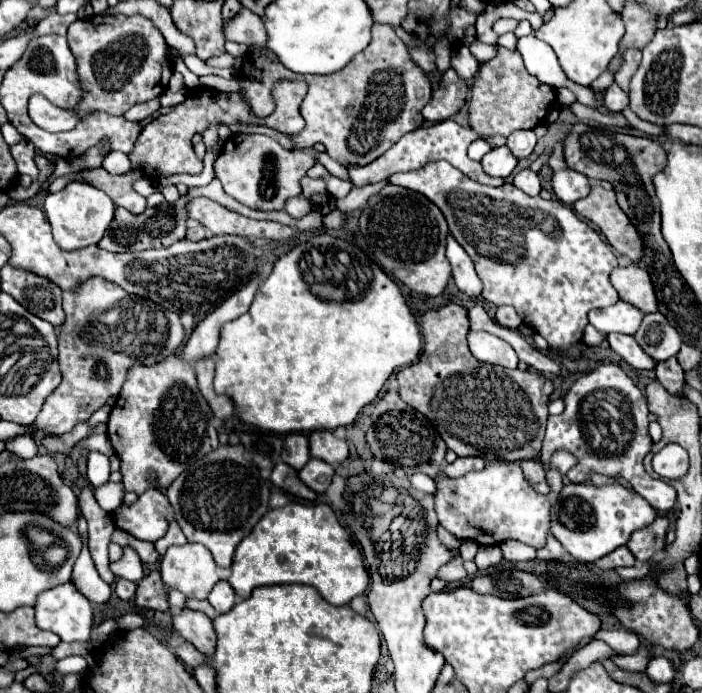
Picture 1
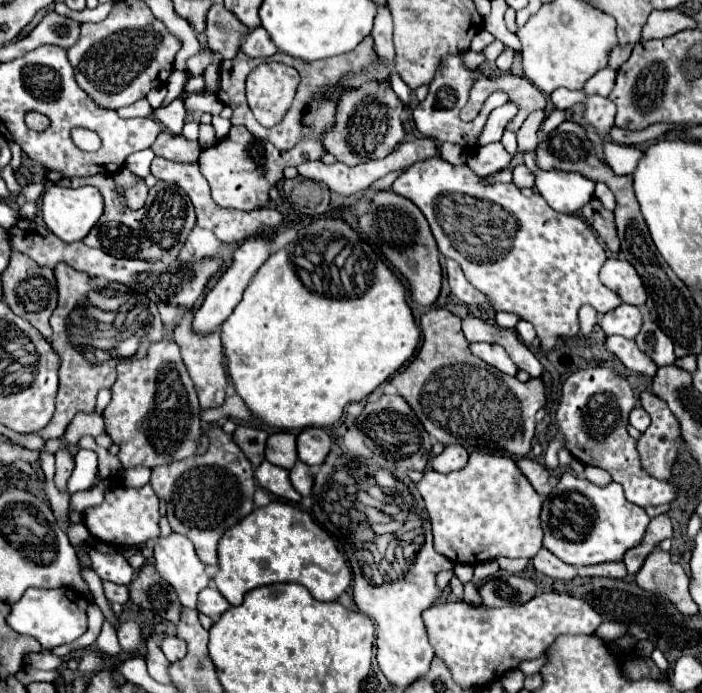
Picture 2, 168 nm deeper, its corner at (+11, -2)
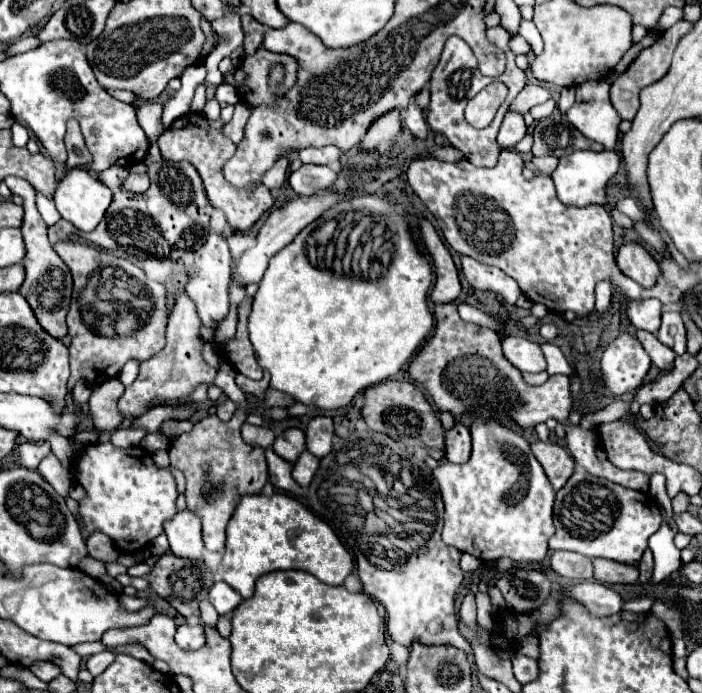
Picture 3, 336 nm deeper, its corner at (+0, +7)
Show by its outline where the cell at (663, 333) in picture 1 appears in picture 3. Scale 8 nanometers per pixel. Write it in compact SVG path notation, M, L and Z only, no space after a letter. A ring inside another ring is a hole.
M664 312L662 314L662 326L656 332L656 338L670 346L676 354L686 352L686 328L682 322L680 312Z

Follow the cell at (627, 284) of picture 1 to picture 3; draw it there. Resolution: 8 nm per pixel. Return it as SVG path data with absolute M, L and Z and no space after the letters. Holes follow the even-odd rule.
M628 242L628 244L620 246L618 256L616 256L616 264L622 270L622 274L636 280L644 288L654 286L660 276L658 262L638 242Z

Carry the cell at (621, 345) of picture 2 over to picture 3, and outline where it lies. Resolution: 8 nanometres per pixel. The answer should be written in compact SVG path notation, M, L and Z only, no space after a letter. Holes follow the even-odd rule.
M638 330L636 336L638 336L638 340L642 342L642 346L644 346L644 350L648 352L648 356L652 358L652 364L656 364L662 372L670 372L672 366L674 366L676 354L674 354L668 346L664 346L664 344L662 344L654 334L650 334L650 332Z

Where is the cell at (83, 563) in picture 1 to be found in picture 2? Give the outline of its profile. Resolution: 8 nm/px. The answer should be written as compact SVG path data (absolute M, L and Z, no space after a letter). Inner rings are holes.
M61 447L57 453L55 453L55 459L57 459L57 465L55 465L55 487L59 491L67 491L67 481L71 477L71 471L73 471L73 455L67 447Z

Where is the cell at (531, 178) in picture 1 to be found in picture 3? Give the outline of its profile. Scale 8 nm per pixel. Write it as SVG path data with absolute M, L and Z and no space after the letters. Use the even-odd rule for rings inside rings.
M540 156L540 158L532 158L534 166L544 172L544 174L552 174L558 166L558 158L556 156Z

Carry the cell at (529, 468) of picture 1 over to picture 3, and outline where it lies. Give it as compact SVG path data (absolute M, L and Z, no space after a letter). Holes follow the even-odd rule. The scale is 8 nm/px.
M534 442L532 452L536 460L542 464L552 488L560 490L574 472L572 456L554 442Z

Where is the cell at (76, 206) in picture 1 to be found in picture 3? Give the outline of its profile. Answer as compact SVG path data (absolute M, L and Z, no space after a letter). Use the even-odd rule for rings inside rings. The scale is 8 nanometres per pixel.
M82 166L70 168L54 192L60 216L82 232L90 232L104 218L110 202L112 190Z

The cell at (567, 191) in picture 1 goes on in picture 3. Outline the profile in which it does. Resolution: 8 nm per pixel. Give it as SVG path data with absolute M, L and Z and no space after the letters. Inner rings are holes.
M578 150L570 156L560 158L558 168L552 174L556 192L560 196L560 200L564 200L566 204L572 206L588 206L588 204L608 204L608 196L606 196L606 184L608 180L618 172L620 166L620 158L616 152L612 150L604 150L604 152L592 152L592 150Z

